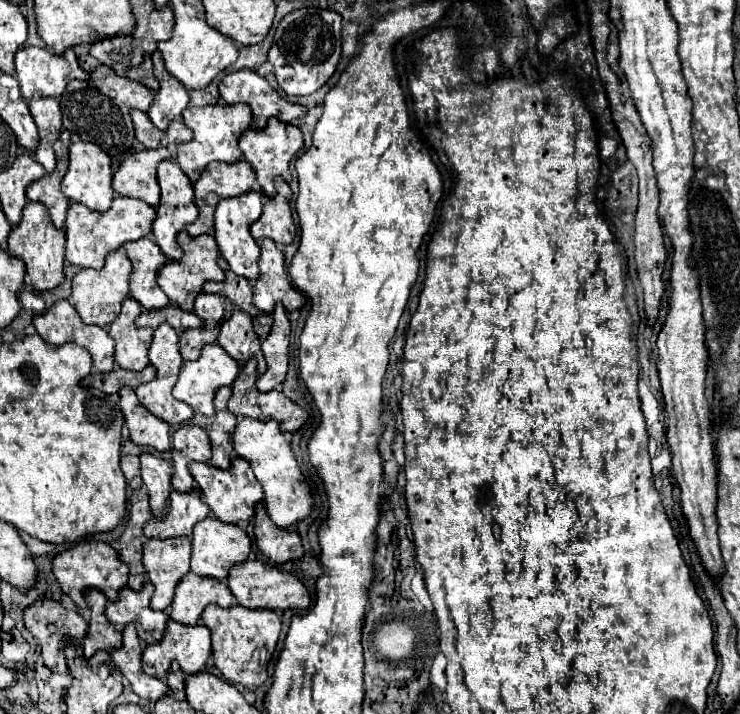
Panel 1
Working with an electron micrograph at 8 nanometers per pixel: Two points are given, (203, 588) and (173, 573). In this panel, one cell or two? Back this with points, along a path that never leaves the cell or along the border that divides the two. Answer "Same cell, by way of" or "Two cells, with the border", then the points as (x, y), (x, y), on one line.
Two cells, with the border (169, 611), (174, 601), (177, 585), (185, 578), (185, 575), (187, 575), (187, 573), (190, 572)

